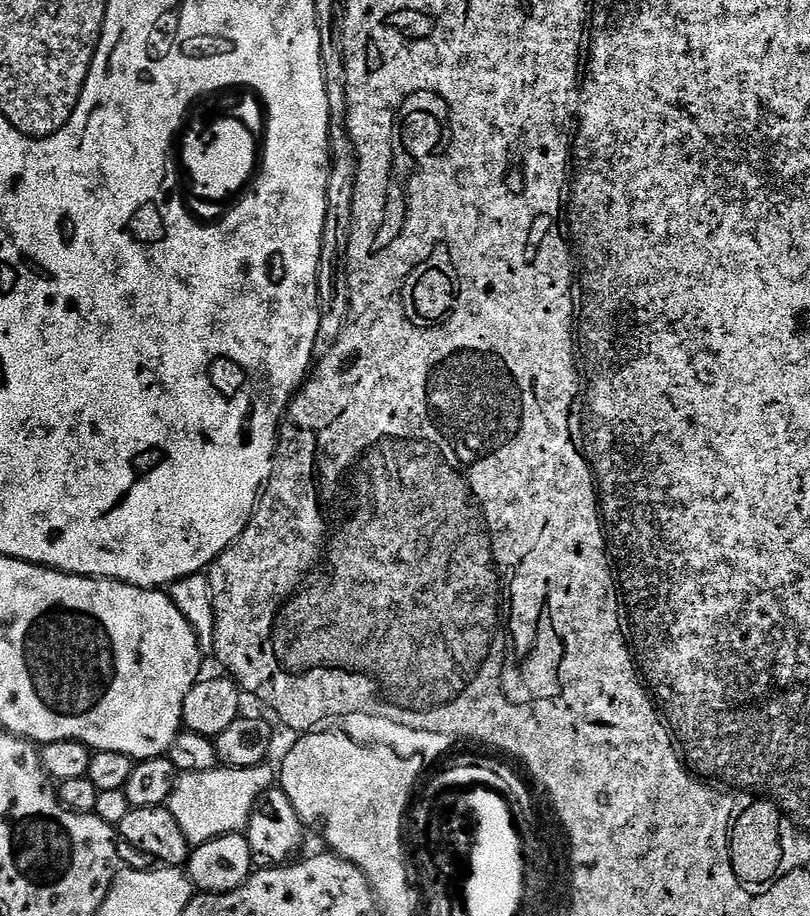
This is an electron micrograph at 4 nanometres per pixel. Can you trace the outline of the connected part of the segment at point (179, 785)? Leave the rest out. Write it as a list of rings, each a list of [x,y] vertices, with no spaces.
[[[267,763],[256,768],[217,766],[209,772],[182,772],[176,777],[176,785],[166,807],[170,814],[174,814],[174,822],[182,826],[182,834],[186,834],[189,845],[205,844],[220,836],[243,833],[258,798],[267,788],[273,787],[277,780],[277,769]]]

